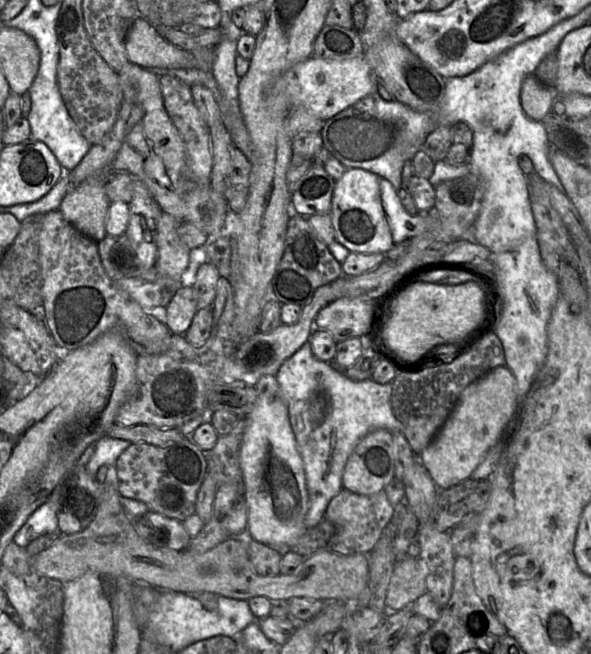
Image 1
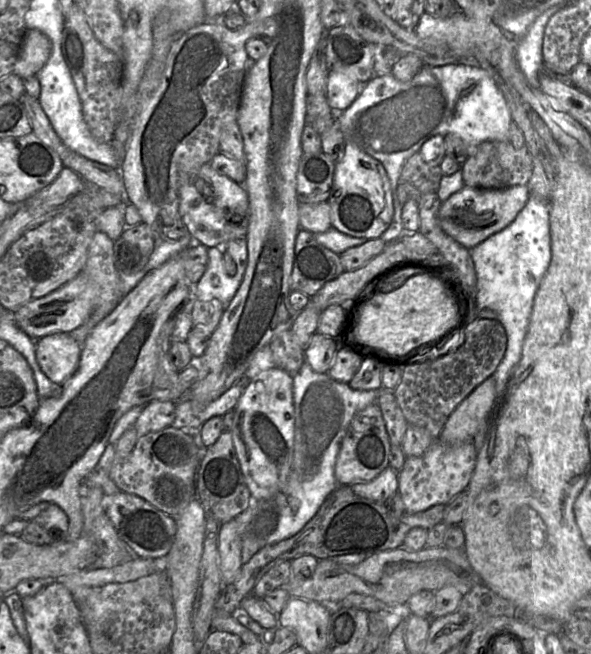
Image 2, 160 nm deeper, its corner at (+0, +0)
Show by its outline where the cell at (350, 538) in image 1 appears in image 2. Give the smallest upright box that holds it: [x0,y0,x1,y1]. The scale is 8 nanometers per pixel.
[348,466,398,503]

